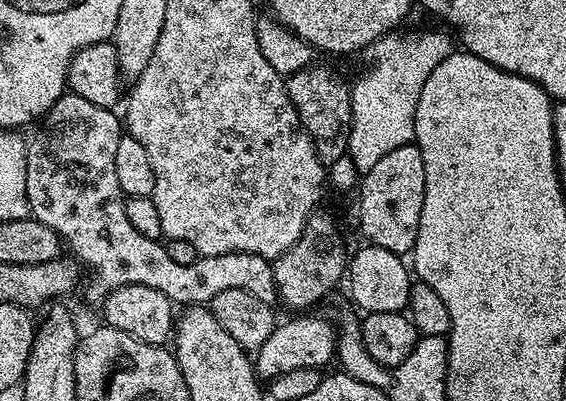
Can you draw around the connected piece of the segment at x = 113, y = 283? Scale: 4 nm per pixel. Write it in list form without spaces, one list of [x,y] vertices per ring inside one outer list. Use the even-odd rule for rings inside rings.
[[[63,93],[60,98],[52,105],[52,109],[41,120],[38,132],[26,144],[26,160],[28,161],[28,177],[26,178],[26,192],[28,193],[28,205],[30,206],[30,215],[44,225],[48,225],[48,229],[52,229],[62,239],[63,244],[68,248],[69,254],[83,268],[86,267],[94,276],[90,279],[90,284],[86,287],[86,299],[95,305],[101,304],[110,292],[127,287],[128,285],[148,285],[160,289],[160,293],[164,293],[164,297],[168,297],[170,302],[175,305],[209,305],[212,297],[217,297],[219,293],[224,293],[227,289],[244,289],[248,293],[252,293],[252,297],[260,297],[260,301],[271,305],[279,302],[278,290],[276,289],[276,281],[274,280],[274,265],[271,260],[253,255],[252,253],[224,253],[223,255],[203,255],[197,259],[192,265],[176,265],[176,261],[172,261],[172,257],[168,257],[165,246],[159,240],[144,237],[144,233],[132,229],[132,221],[128,221],[128,213],[126,212],[127,196],[123,195],[120,189],[120,181],[116,177],[116,148],[120,146],[120,141],[124,134],[124,123],[121,118],[114,116],[115,112],[108,107],[100,105],[92,105],[92,101],[84,101],[84,97],[76,97],[69,93]]]

